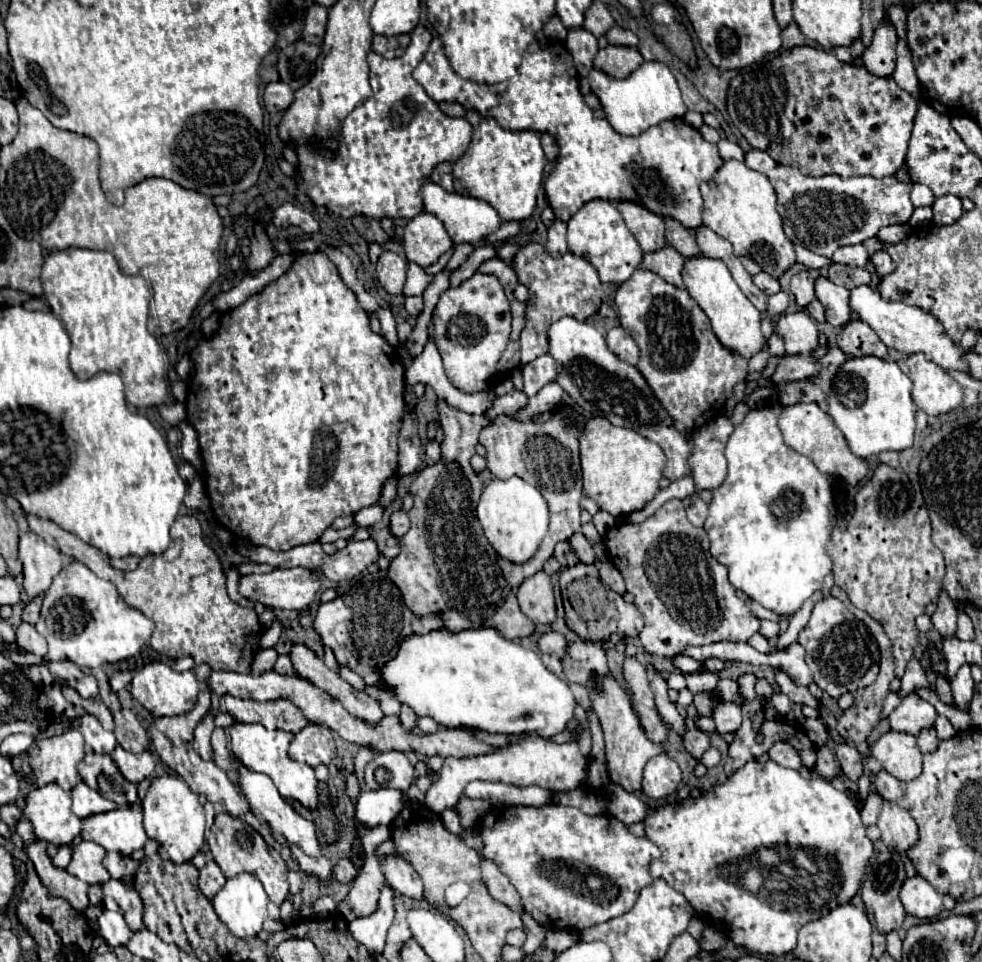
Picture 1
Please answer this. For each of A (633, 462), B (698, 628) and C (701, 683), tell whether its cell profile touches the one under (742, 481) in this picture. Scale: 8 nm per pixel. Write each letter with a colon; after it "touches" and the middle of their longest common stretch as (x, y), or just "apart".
A: apart
B: touches (716, 559)
C: apart

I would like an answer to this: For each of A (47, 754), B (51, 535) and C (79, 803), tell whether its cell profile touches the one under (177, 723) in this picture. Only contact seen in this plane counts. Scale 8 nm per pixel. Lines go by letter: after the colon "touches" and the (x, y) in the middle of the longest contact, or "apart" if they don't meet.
A: apart
B: touches (207, 664)
C: apart

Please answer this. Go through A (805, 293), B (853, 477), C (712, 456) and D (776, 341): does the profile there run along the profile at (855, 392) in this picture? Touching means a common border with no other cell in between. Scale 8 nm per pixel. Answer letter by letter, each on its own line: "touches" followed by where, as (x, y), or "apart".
A: apart
B: touches (844, 437)
C: apart
D: apart

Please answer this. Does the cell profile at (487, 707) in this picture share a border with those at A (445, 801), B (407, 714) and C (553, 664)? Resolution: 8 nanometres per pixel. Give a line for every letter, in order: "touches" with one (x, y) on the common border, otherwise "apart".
A: touches (538, 735)
B: touches (411, 708)
C: touches (549, 669)

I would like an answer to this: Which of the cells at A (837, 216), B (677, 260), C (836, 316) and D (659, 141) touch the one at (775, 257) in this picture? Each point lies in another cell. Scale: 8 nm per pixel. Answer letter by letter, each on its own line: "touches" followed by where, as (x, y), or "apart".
A: touches (775, 199)
B: apart
C: apart
D: touches (701, 193)

